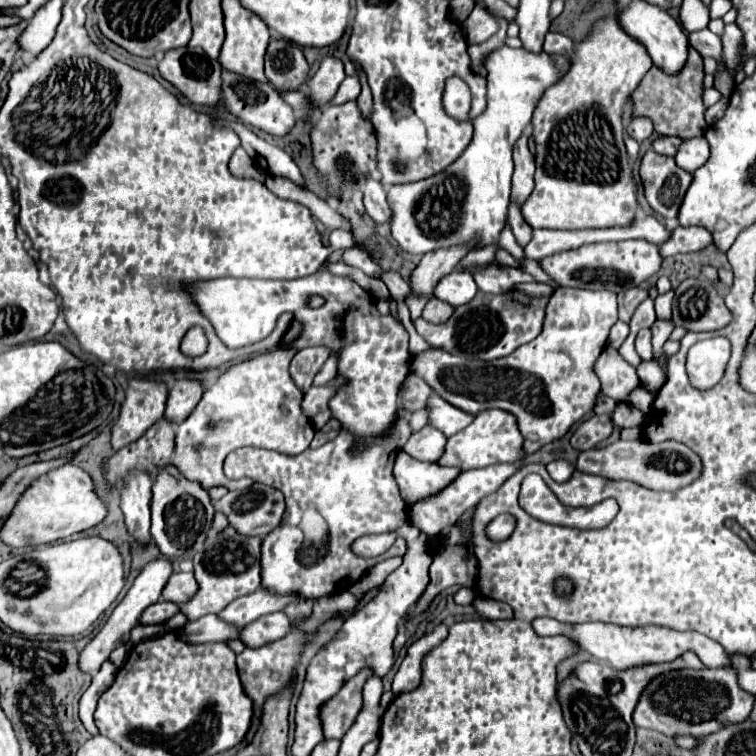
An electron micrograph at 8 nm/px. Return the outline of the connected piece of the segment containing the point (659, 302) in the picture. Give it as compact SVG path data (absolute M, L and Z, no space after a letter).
M668 290L666 294L658 294L658 298L656 298L656 314L658 314L658 318L660 318L660 316L670 318L672 296L674 296L674 290Z

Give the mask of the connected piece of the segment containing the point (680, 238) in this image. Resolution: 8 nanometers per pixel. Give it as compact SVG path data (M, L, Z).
M688 226L688 228L674 228L672 236L668 242L662 244L660 248L660 256L668 258L680 252L698 252L702 248L708 248L710 244L714 244L712 234L706 228L700 226Z

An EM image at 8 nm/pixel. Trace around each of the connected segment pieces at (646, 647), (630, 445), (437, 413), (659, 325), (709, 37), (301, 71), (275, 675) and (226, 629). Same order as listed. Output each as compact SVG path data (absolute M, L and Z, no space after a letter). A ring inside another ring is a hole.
M536 618L536 634L538 636L566 634L572 640L576 640L594 658L606 660L616 670L628 670L628 668L646 666L646 664L672 662L688 650L694 652L707 667L731 666L730 656L718 642L698 632L680 632L680 630L672 630L672 628L664 628L664 626L620 628L620 626L604 624L604 622L588 622L588 624L568 626L568 624L560 624L558 620L552 620L552 618Z
M616 440L612 444L580 452L576 460L576 468L580 472L602 476L608 480L634 480L654 490L676 490L696 480L700 476L702 464L700 458L680 442L670 440L662 444L648 444L644 440L634 440L634 442Z
M432 396L432 400L426 402L426 410L428 410L428 424L440 430L444 436L452 436L472 422L470 414L460 412L440 396Z
M656 320L652 324L652 346L654 346L654 358L662 364L662 368L666 370L666 360L662 356L662 344L668 340L670 332L674 330L674 324L670 320Z
M708 28L688 34L688 40L702 56L710 56L714 60L722 58L722 40L720 40L720 36L712 34Z
M270 40L266 50L266 76L280 90L298 90L308 78L308 62L294 42Z
M292 624L292 632L278 640L278 642L272 642L264 648L258 648L258 650L252 650L252 648L246 648L242 654L236 656L236 666L238 666L238 676L242 680L242 688L244 692L250 696L250 700L254 702L254 716L252 716L252 726L246 734L246 738L240 742L238 750L246 744L252 742L254 734L256 734L256 728L258 728L258 720L260 720L260 712L262 712L262 704L264 700L270 696L270 694L276 694L278 690L282 690L284 686L288 686L292 682L292 670L294 666L300 662L300 656L306 648L306 644L312 640L314 634L308 634L308 632L300 632L296 630L296 624Z
M208 614L202 616L200 620L186 622L184 626L174 630L184 642L190 644L204 644L204 642L224 642L228 638L238 638L238 630L232 628L230 624L224 624L218 620L218 616Z

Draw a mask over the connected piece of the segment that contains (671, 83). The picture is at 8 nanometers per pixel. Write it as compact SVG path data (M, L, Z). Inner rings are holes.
M690 46L688 48L688 60L684 68L676 76L668 76L666 72L660 72L660 68L652 66L638 88L632 94L634 110L632 116L644 116L650 118L654 124L654 130L660 136L680 136L680 138L694 138L706 132L706 122L704 122L704 112L706 106L702 102L702 92L704 92L704 68L702 68L702 56Z

